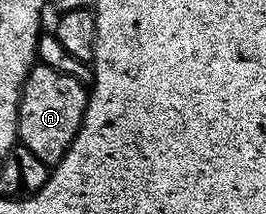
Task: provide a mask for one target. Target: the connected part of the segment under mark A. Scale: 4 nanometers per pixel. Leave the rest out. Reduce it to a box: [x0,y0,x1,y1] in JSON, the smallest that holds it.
[19,63,89,167]

